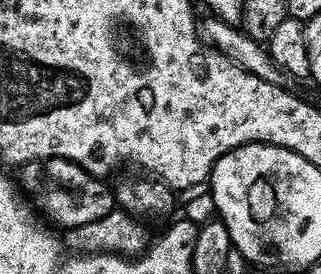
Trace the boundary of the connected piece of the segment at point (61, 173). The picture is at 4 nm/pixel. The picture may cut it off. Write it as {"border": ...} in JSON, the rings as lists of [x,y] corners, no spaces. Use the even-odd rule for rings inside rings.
{"border":[[[43,158],[39,162],[24,162],[17,170],[20,191],[30,199],[36,211],[48,223],[56,227],[63,226],[64,231],[93,224],[93,220],[101,220],[101,216],[109,216],[109,212],[117,209],[115,191],[110,185],[107,187],[107,184],[104,179],[95,178],[85,172],[81,164],[68,158]]]}

